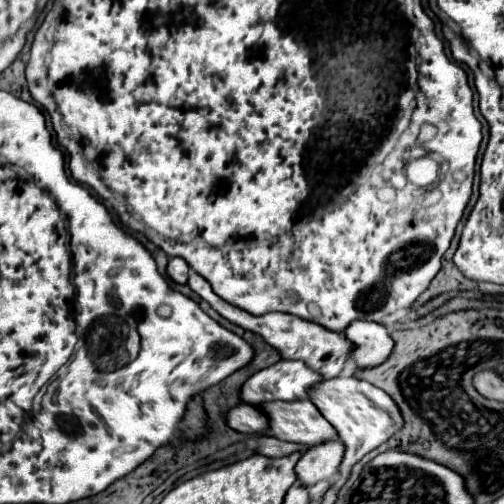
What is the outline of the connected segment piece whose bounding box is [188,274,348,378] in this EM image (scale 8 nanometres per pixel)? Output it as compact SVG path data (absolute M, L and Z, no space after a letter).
M192 274L192 278L188 278L188 286L200 294L220 316L224 316L226 320L242 326L244 330L256 332L260 334L270 346L274 346L284 360L302 360L306 362L312 370L320 372L324 378L336 378L346 362L348 362L348 338L340 332L332 332L316 322L308 322L302 318L294 318L292 314L284 314L284 312L270 312L270 314L262 314L262 316L254 316L248 314L246 310L228 304L226 300L222 300L220 296L216 296L210 288L210 284L200 276L200 274Z

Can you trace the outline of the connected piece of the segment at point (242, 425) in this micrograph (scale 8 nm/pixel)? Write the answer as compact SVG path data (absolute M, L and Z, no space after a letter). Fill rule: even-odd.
M240 402L228 412L228 426L244 434L264 432L268 428L268 416L258 406Z

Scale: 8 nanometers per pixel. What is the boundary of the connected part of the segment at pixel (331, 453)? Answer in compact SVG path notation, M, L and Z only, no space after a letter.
M324 442L308 448L296 464L296 476L300 486L314 486L322 480L332 480L342 462L342 442Z

